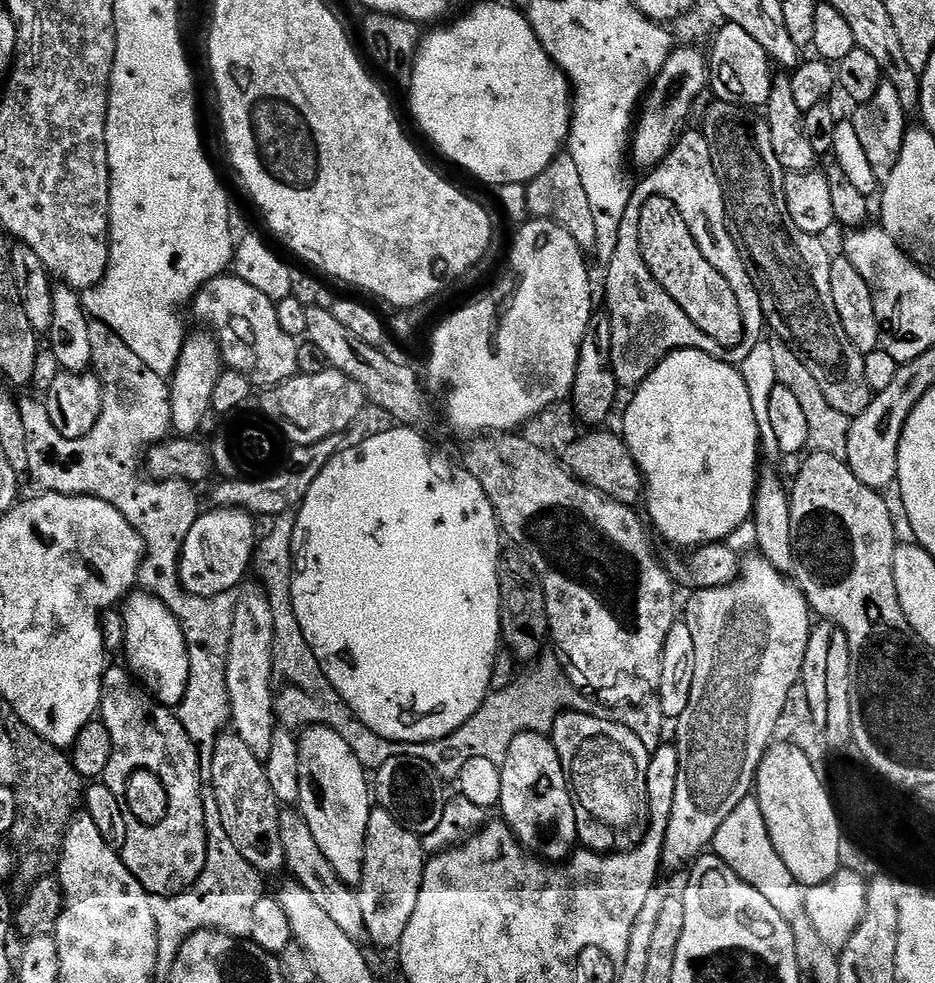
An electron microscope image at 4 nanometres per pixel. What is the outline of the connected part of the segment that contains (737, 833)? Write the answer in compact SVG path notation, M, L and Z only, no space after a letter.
M756 799L743 800L724 819L714 841L714 852L722 862L726 862L726 866L730 866L730 870L734 870L734 874L738 874L738 878L754 886L758 894L763 894L774 905L774 910L778 910L778 914L791 918L803 909L802 886L794 874L786 870L786 862L782 862L778 850L774 850L774 842L766 830L766 822Z

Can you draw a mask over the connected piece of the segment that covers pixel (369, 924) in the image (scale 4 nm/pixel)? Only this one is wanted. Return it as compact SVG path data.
M379 806L368 814L366 842L364 843L364 873L358 885L358 895L362 908L362 922L366 924L367 939L373 940L380 948L395 949L414 906L418 906L418 894L424 877L426 853L421 837L406 830L390 813Z

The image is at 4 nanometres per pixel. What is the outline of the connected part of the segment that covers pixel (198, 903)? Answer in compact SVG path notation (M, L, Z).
M215 823L208 828L208 857L202 874L191 888L175 896L157 899L152 906L156 923L156 959L161 965L171 965L184 941L196 932L215 930L227 932L230 936L244 938L249 935L248 927L254 910L254 902L262 895L261 873L257 872L238 849L229 842L226 826Z

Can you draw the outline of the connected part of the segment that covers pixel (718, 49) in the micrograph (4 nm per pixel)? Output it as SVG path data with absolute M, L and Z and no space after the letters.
M727 22L721 25L711 44L710 92L713 92L713 97L715 97L716 100L725 100L731 104L738 104L741 108L751 108L753 110L763 109L770 98L774 77L774 64L773 61L769 59L766 50L764 50L754 38L746 34L746 31L742 30L740 26Z

